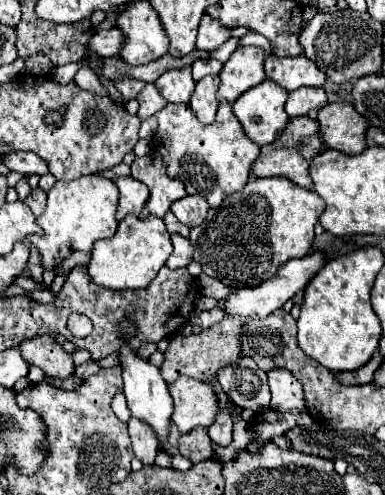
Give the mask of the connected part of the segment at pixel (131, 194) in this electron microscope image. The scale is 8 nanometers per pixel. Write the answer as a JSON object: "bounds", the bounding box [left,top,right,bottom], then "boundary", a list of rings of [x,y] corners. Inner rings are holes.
{"bounds":[112,176,148,220],"boundary":[[[116,176],[112,180],[120,190],[120,202],[118,202],[116,220],[122,220],[126,214],[136,214],[138,216],[140,210],[146,204],[146,200],[148,200],[148,186],[140,184],[132,176]]]}

